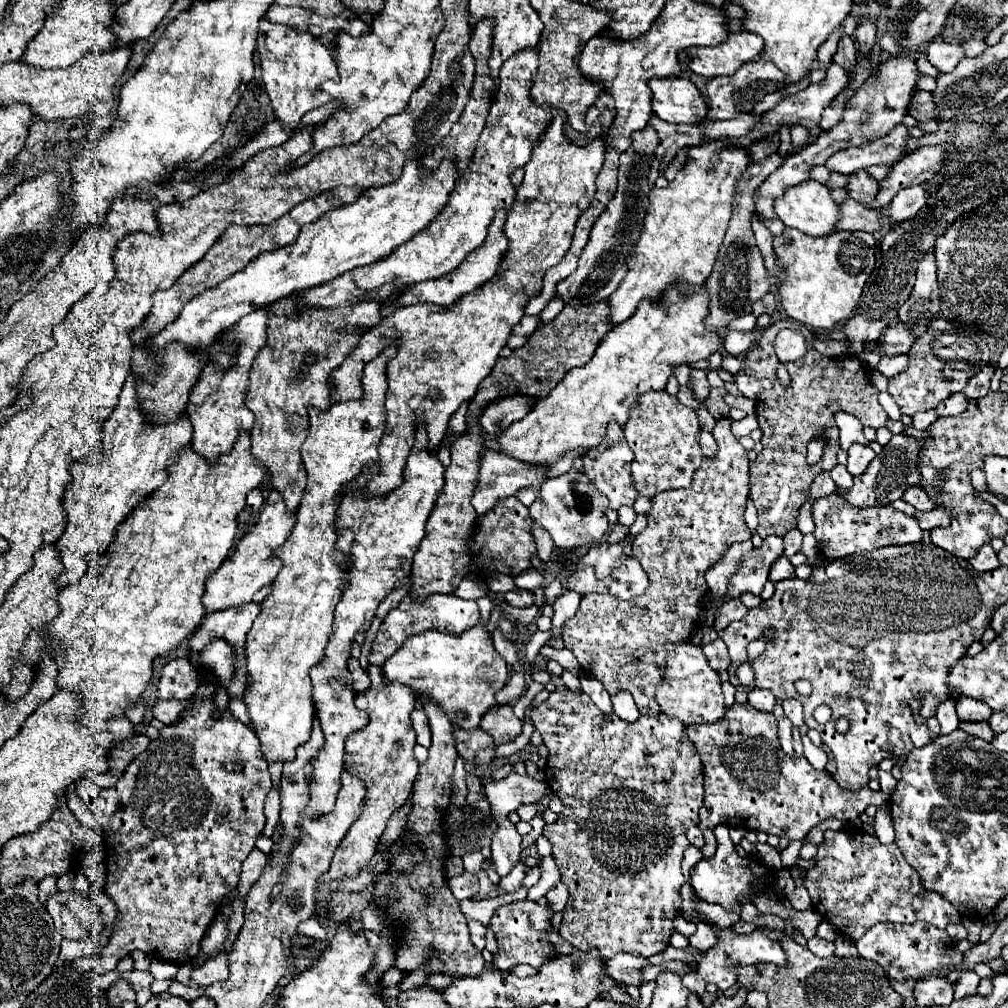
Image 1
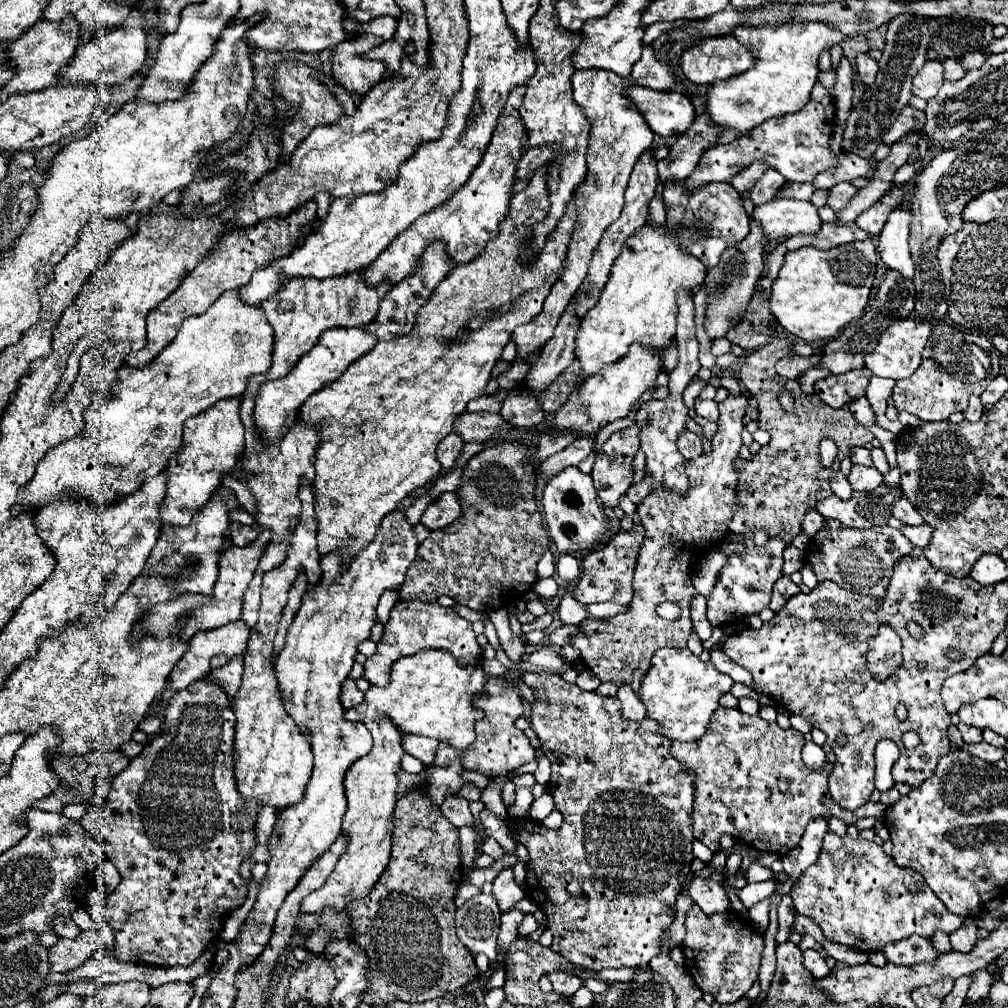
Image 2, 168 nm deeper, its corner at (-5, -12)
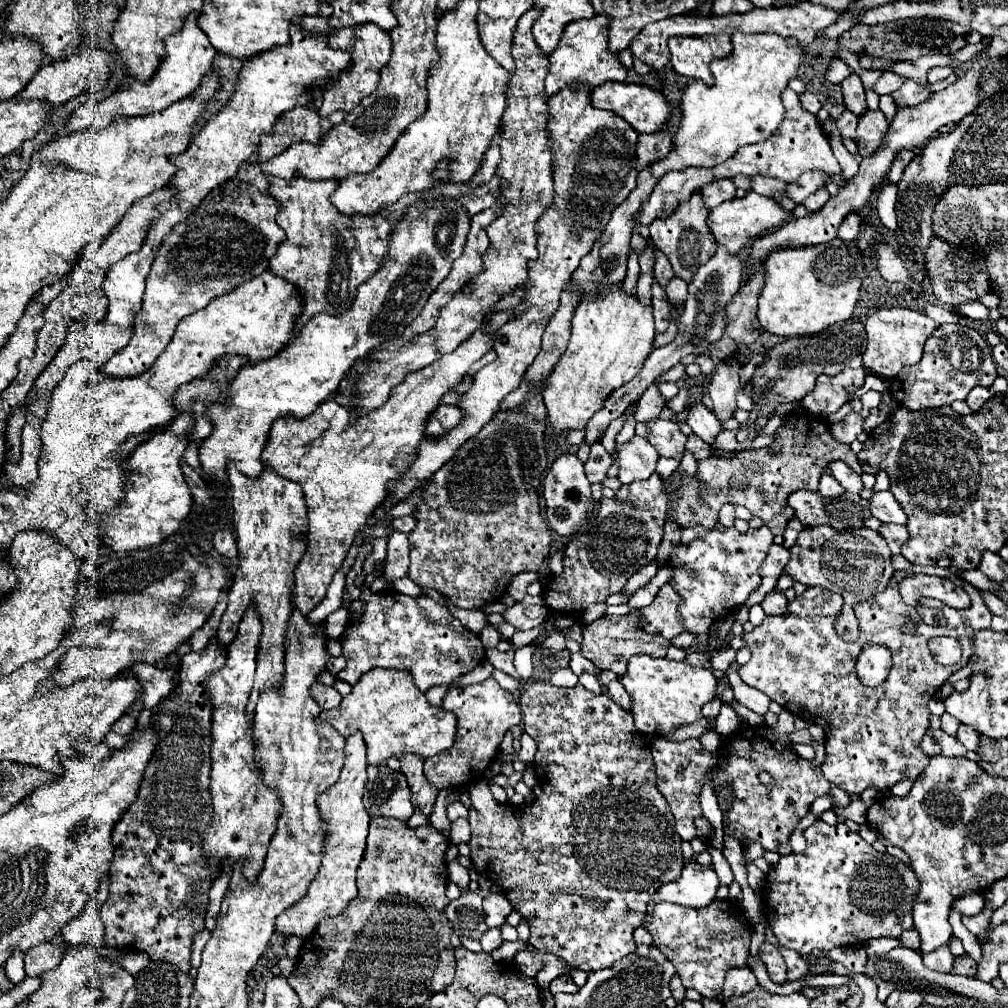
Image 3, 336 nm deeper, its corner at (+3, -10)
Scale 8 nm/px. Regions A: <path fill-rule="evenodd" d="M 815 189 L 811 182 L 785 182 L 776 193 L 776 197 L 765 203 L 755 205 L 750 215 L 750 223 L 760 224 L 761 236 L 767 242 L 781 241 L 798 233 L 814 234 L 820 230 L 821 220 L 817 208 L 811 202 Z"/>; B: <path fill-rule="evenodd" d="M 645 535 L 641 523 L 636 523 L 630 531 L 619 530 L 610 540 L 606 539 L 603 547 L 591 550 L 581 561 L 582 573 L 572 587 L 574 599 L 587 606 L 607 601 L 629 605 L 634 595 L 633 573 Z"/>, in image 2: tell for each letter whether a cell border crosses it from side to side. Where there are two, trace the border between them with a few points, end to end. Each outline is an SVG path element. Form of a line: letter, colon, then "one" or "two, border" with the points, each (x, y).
A: two, border (776, 197), (793, 198), (810, 200)
B: one

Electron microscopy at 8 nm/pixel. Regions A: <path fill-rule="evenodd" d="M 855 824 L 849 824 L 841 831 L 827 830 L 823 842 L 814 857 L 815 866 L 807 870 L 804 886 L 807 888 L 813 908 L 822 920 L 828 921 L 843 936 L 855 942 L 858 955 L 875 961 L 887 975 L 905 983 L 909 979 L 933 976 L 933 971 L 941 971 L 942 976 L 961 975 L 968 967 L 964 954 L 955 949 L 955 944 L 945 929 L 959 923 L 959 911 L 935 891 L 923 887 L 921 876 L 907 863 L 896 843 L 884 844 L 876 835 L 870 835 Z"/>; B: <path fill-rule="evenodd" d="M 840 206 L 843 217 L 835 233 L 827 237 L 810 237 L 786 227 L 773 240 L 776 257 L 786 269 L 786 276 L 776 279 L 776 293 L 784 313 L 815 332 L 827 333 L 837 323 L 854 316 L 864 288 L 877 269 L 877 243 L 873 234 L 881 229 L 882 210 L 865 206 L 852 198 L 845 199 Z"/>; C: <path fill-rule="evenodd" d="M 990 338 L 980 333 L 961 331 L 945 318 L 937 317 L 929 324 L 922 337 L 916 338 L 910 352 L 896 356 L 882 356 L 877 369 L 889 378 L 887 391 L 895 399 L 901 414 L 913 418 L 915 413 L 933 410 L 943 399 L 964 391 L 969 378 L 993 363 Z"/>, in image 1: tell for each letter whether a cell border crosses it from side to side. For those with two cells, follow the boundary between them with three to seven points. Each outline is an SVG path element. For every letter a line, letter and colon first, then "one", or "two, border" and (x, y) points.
A: two, border (944, 930), (925, 920), (911, 923), (881, 921), (873, 924), (855, 942)
B: two, border (838, 230), (868, 231), (872, 234)
C: two, border (910, 352), (908, 365), (889, 378)

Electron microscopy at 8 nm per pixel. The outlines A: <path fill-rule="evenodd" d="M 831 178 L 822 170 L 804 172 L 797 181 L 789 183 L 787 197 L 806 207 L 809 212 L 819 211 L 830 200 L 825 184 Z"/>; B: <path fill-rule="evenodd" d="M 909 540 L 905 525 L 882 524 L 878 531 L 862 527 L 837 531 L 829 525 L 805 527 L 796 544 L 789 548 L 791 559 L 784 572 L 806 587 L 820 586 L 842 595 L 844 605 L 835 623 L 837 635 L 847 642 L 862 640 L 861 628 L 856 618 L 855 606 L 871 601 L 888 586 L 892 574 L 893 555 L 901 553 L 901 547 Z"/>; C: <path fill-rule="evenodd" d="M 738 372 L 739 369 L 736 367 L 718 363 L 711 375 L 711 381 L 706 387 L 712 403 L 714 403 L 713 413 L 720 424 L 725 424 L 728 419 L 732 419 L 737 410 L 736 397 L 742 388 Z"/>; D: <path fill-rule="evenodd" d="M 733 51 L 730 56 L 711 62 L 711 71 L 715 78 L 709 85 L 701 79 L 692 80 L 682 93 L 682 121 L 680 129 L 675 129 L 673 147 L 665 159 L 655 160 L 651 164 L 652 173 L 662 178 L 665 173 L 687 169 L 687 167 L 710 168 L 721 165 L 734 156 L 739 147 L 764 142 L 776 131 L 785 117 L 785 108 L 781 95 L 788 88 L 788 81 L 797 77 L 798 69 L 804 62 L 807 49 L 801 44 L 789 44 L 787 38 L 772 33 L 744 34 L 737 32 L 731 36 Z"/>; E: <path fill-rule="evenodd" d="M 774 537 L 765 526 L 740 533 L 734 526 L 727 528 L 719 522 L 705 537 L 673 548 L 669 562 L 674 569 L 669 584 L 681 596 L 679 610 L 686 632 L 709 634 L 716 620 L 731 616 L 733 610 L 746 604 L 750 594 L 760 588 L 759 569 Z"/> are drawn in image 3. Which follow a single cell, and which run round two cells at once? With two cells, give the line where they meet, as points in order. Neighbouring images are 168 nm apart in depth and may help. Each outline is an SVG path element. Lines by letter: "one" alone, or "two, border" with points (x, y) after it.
A: two, border (824, 186), (822, 185), (817, 188), (800, 203)
B: two, border (879, 531), (888, 549), (893, 554)
C: one
D: one
E: one

